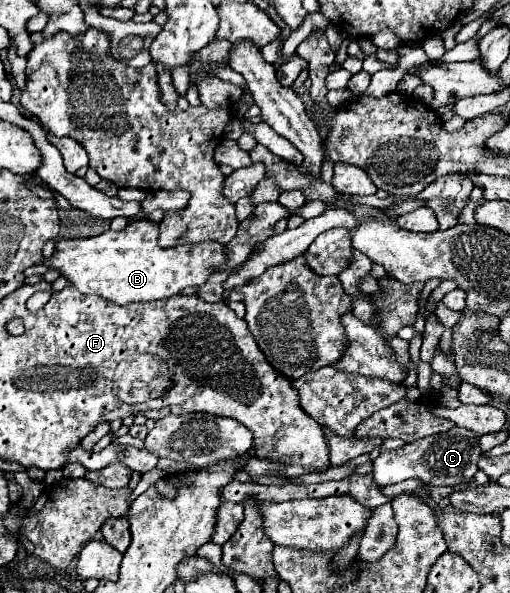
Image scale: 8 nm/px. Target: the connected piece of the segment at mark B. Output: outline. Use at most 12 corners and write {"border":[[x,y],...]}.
{"border":[[159,224],[59,240],[43,264],[115,304],[169,298],[227,262],[219,242],[163,250]]}

